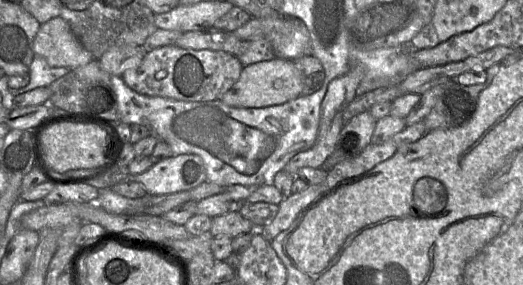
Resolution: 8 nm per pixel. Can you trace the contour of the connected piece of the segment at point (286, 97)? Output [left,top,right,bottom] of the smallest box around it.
[221,58,302,108]

